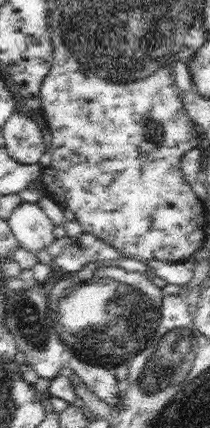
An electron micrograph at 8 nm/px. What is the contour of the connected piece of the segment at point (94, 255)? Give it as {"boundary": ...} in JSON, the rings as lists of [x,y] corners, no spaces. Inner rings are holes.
{"boundary":[[[84,235],[80,238],[65,236],[48,248],[55,264],[67,273],[80,272],[86,264],[101,260],[121,260],[128,255],[119,251],[112,243]]]}

